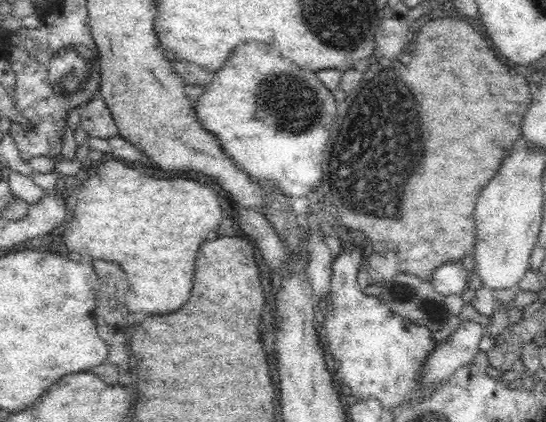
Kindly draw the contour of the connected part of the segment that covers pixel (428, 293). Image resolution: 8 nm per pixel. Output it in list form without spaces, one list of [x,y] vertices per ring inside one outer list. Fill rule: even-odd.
[[[395,275],[378,297],[401,317],[429,327],[432,332],[438,332],[447,325],[450,313],[445,307],[446,298],[433,289],[430,281],[415,275]]]

